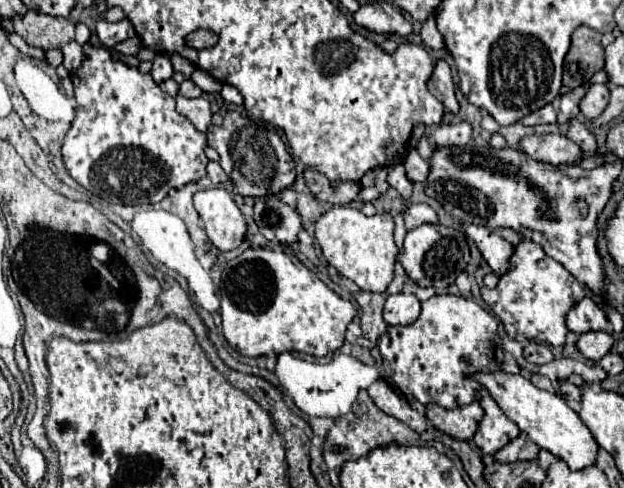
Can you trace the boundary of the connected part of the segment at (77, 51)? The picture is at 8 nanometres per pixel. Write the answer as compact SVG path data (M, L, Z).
M75 41L68 42L67 45L61 48L63 54L64 67L69 72L74 72L81 66L82 61L85 60L85 55L82 51L82 46Z

